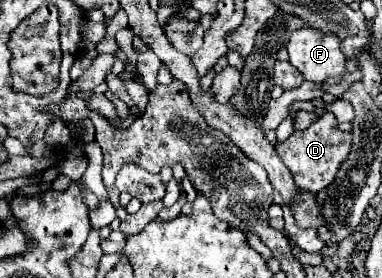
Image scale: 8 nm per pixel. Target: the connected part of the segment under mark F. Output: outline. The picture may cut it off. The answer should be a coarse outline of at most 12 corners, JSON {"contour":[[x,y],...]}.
{"contour":[[296,29],[286,45],[306,81],[344,73],[334,33]]}

